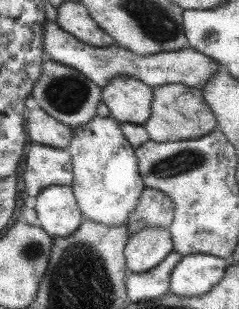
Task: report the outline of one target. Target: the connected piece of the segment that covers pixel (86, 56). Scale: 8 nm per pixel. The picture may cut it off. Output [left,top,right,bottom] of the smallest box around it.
[44,21,220,89]

